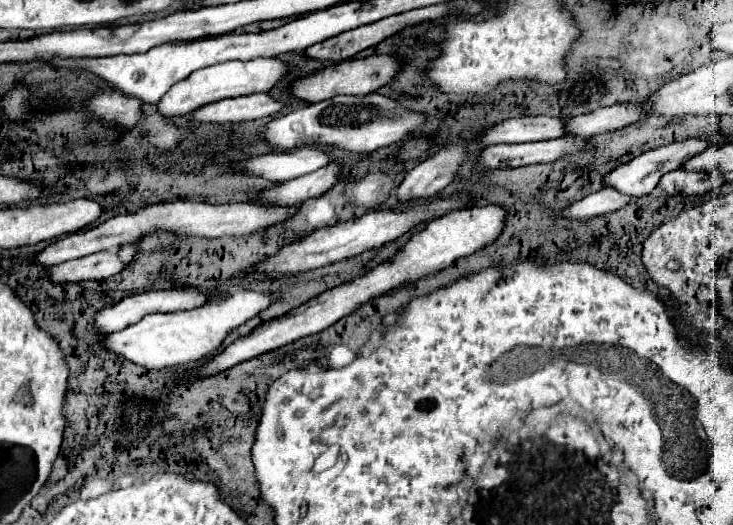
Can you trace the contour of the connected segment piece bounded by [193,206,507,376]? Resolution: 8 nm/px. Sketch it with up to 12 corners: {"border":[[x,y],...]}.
{"border":[[501,206],[453,210],[389,262],[235,340],[195,376],[317,334],[491,244]]}

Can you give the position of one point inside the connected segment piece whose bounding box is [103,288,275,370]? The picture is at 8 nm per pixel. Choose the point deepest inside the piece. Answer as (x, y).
(157, 341)

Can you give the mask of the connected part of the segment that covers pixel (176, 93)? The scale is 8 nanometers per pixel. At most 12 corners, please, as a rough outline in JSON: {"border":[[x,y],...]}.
{"border":[[277,58],[223,62],[177,82],[157,110],[169,118],[269,92],[291,72]]}

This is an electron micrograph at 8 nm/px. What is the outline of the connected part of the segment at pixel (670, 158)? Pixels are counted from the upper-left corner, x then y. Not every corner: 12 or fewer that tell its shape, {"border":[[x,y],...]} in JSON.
{"border":[[701,138],[649,150],[603,178],[627,196],[647,196],[667,172],[709,144]]}

